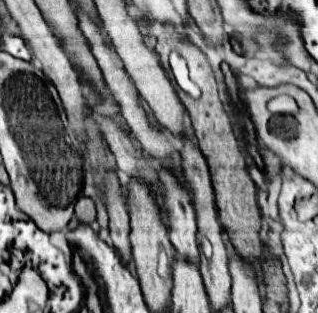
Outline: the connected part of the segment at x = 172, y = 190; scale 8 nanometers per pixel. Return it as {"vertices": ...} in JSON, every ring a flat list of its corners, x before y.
{"vertices":[[156,166,156,170,164,186,164,200,170,222,170,242,180,258,198,266,200,248,196,240,196,212,190,204,190,194,170,170,162,166]]}

